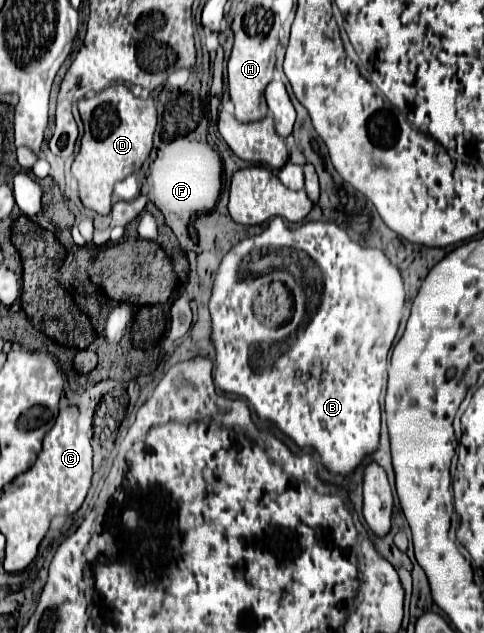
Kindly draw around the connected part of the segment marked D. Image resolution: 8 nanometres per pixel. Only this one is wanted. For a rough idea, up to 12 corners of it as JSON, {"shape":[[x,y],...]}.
{"shape":[[116,84],[80,100],[72,162],[82,204],[106,216],[114,184],[152,150],[156,104]]}

